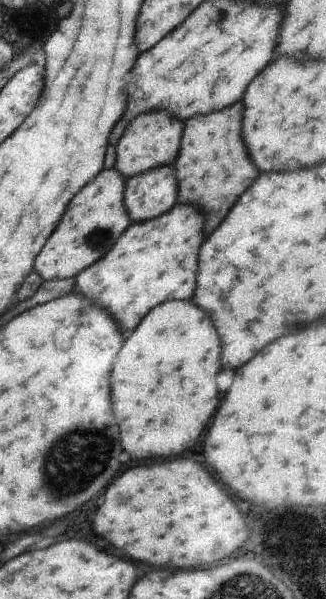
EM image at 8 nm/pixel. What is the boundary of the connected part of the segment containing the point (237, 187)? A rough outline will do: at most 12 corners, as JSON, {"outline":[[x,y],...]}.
{"outline":[[244,103],[186,121],[179,201],[220,215],[258,179]]}

